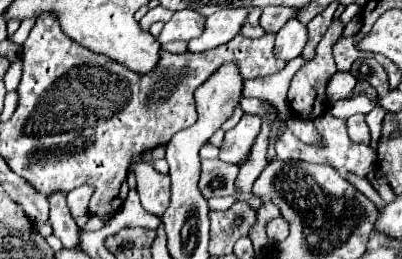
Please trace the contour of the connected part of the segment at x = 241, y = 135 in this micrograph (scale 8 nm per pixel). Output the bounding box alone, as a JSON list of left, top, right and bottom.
[220,113,260,165]

